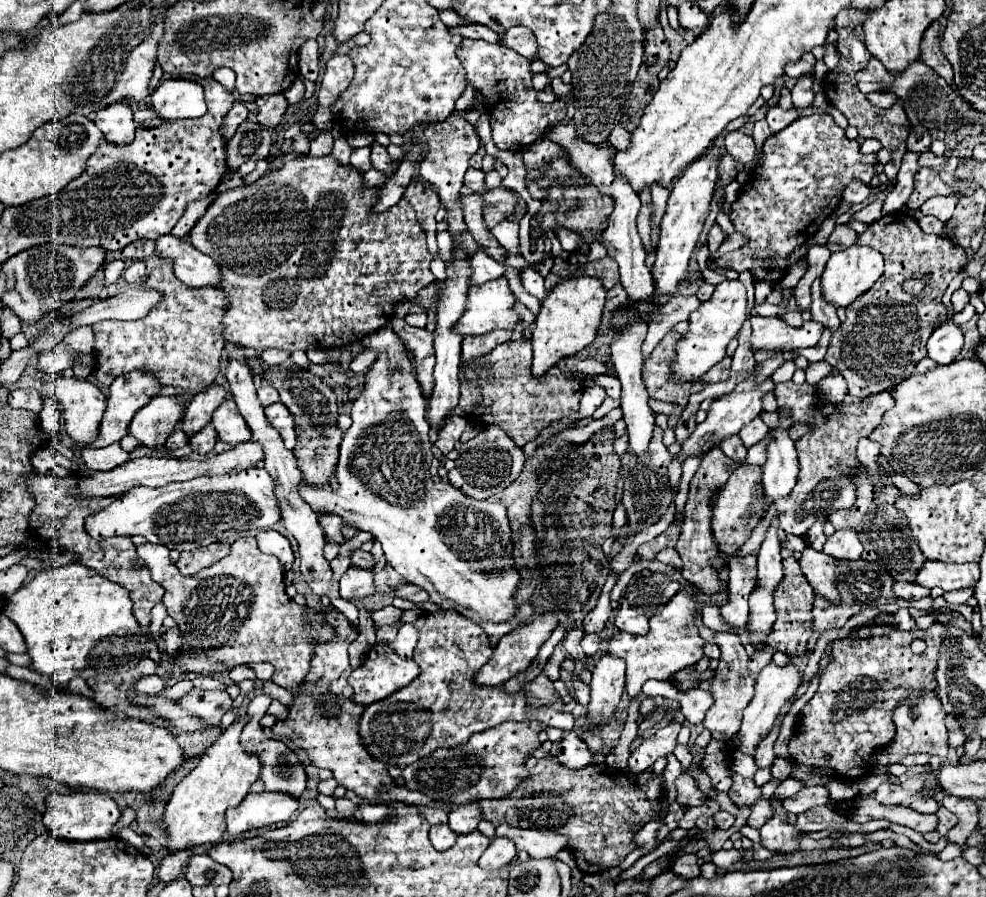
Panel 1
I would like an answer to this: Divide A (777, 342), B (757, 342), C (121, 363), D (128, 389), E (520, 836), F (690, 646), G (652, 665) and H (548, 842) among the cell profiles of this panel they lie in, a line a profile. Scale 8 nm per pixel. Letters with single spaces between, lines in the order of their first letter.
A B
C
D
E H
F G

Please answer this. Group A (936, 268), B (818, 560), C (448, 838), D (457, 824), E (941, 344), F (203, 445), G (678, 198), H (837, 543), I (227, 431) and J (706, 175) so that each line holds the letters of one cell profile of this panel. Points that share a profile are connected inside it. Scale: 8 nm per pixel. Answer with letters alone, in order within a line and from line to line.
A
B
C
D
E
F
G J
H
I

